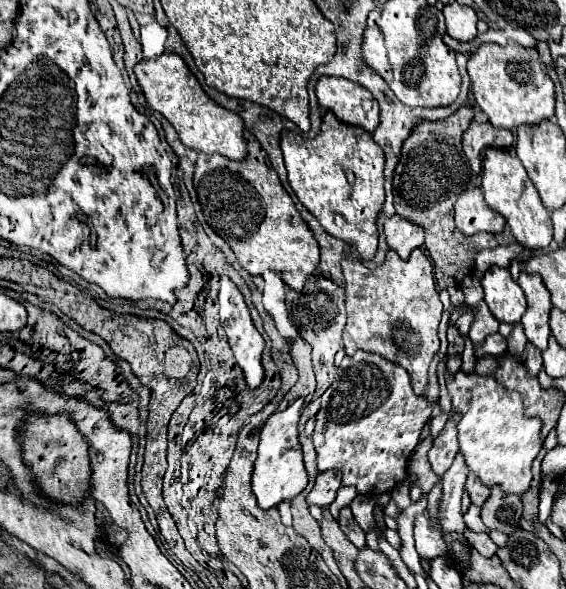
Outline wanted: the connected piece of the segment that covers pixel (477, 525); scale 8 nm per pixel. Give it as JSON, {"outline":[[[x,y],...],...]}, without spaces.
{"outline":[[[475,504],[469,506],[469,510],[463,514],[465,518],[465,524],[469,524],[475,532],[489,532],[489,528],[481,522],[481,516],[479,516],[479,508]]]}

